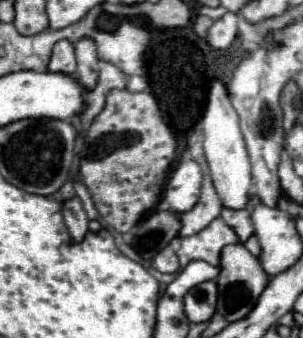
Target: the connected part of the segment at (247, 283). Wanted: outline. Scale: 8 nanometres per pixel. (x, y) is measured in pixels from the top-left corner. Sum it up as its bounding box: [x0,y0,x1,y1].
[216,244,268,322]

